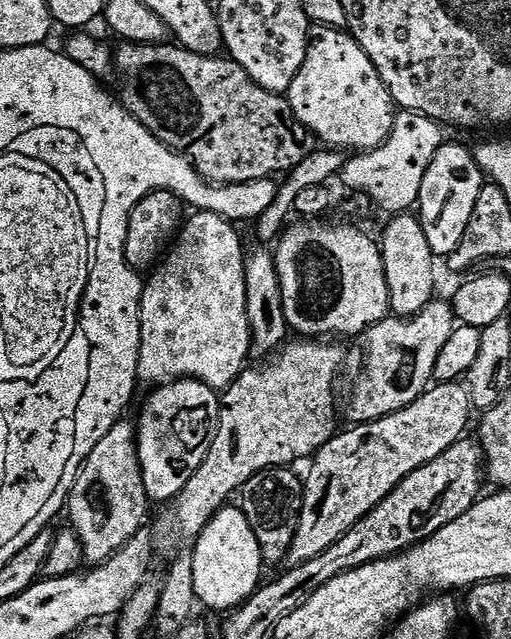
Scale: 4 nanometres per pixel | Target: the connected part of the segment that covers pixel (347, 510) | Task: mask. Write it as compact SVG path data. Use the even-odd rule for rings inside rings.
M463 382L436 383L429 386L410 405L400 411L383 415L372 423L358 423L349 426L349 431L341 430L332 436L326 445L312 456L308 476L303 476L304 496L300 499L300 515L296 518L294 541L288 550L287 562L295 565L318 557L351 527L362 520L377 507L388 494L414 469L434 461L434 457L442 457L446 449L450 449L460 439L465 438L468 418L474 414L472 396Z

